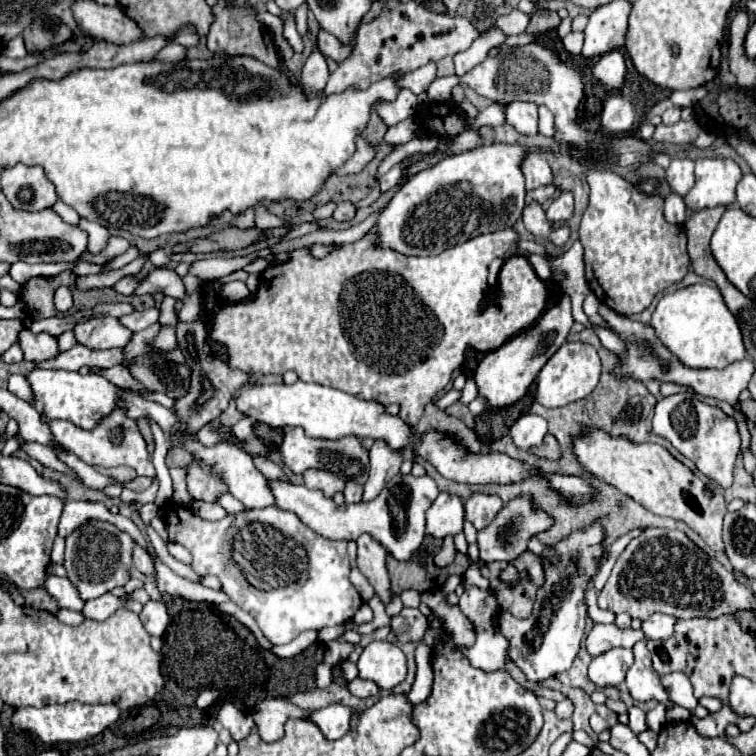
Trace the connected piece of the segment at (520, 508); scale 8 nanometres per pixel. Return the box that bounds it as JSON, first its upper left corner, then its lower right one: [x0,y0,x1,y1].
[477,499,551,563]

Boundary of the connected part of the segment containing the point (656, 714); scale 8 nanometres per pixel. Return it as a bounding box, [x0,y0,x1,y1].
[646,703,665,733]

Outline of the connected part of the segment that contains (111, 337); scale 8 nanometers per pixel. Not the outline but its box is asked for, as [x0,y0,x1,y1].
[73,317,131,349]

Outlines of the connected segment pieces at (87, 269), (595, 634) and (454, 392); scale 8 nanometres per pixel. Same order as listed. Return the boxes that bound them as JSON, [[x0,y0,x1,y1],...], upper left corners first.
[[73,261,107,275],[587,623,643,657],[437,389,461,409]]

